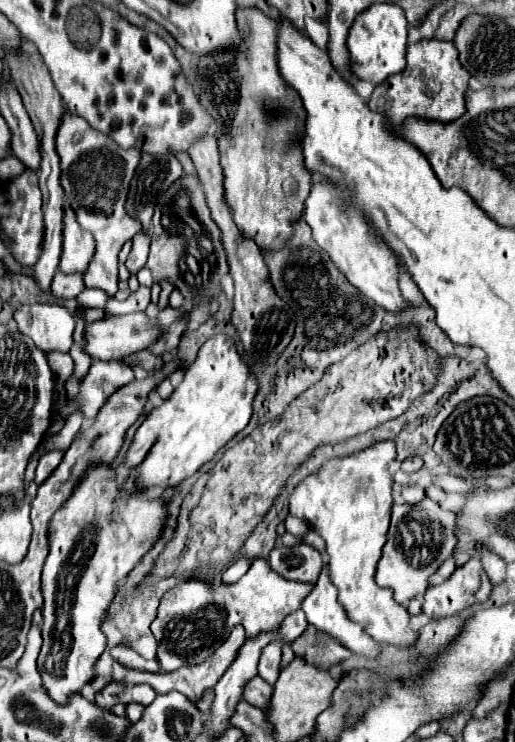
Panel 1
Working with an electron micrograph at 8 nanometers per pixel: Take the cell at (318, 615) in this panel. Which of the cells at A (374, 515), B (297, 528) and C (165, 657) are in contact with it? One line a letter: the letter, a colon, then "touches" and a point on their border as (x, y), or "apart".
A: touches (345, 610)
B: apart
C: touches (307, 595)

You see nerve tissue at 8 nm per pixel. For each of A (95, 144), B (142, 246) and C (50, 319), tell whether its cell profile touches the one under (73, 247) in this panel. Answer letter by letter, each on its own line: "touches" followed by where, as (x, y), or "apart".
A: touches (83, 229)
B: apart
C: apart

